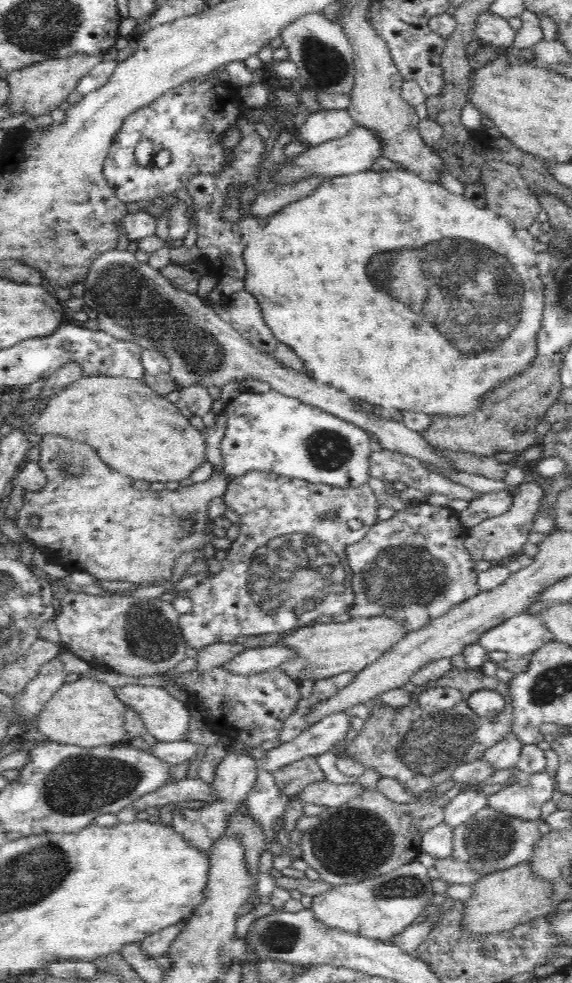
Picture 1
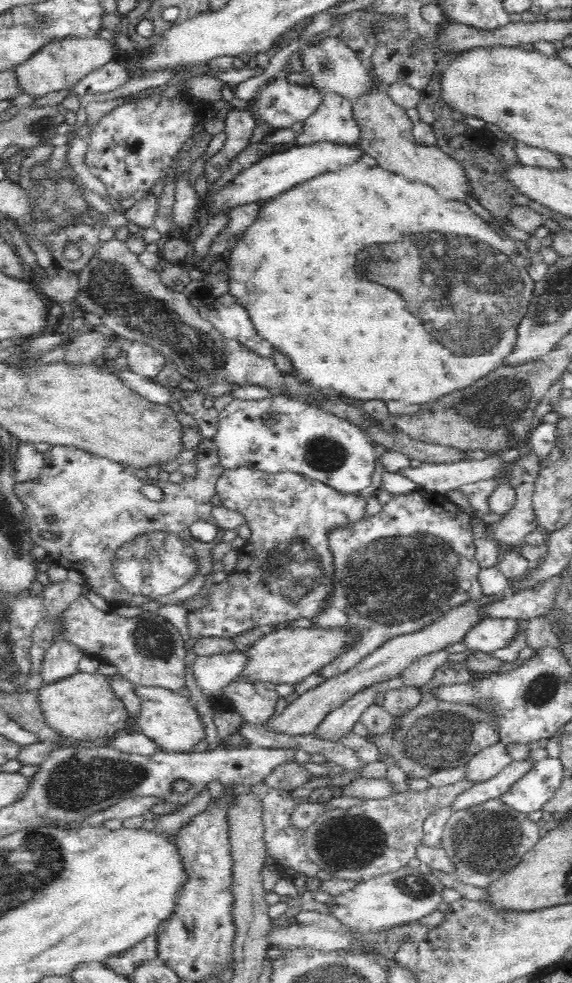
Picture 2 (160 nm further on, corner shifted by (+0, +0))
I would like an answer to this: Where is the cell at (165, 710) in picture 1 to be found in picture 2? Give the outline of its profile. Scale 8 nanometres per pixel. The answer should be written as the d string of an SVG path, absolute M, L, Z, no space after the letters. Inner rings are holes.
M134 685L133 689L141 702L138 729L166 752L188 752L205 738L204 724L189 697L161 686Z

